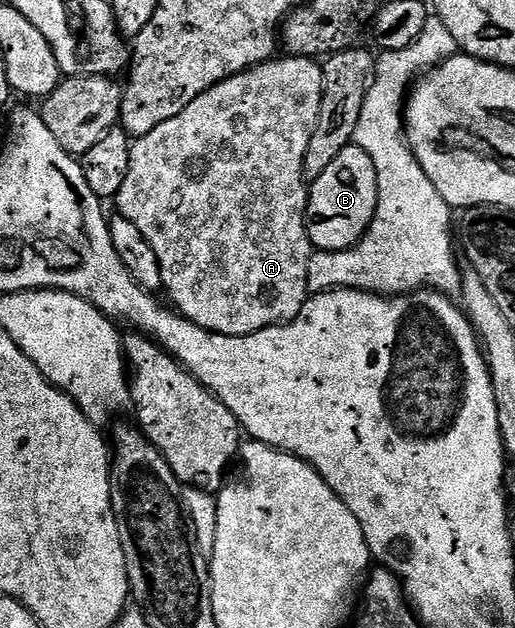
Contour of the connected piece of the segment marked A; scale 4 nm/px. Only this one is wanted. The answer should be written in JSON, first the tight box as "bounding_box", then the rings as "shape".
{"bounding_box":[117,56,323,336],"shape":[[[281,56],[227,76],[193,98],[193,102],[189,102],[189,106],[185,106],[185,110],[181,110],[177,118],[169,118],[169,122],[161,122],[157,130],[149,130],[149,134],[138,137],[131,145],[129,174],[125,174],[125,183],[121,185],[117,197],[118,215],[129,218],[129,222],[133,222],[133,226],[137,226],[141,234],[145,234],[145,242],[153,246],[153,254],[157,254],[157,262],[161,262],[162,291],[171,295],[170,303],[179,315],[222,336],[248,336],[257,330],[271,328],[274,324],[285,324],[288,320],[297,318],[309,298],[307,275],[313,249],[307,233],[309,184],[303,179],[303,163],[305,150],[309,150],[309,138],[313,138],[313,130],[317,130],[317,118],[321,114],[323,66],[318,59],[310,56]]]}

